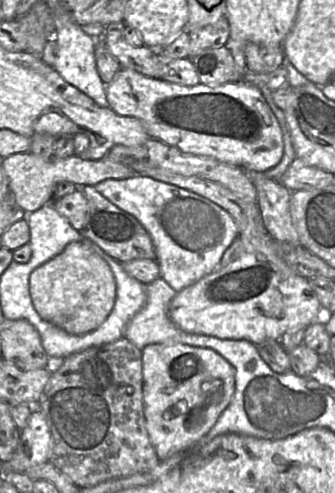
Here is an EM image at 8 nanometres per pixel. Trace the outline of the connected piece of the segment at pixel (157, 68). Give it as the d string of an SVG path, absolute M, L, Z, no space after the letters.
M104 35L101 39L118 60L121 68L135 70L147 77L162 79L163 68L159 61L158 49L147 46L136 47L123 39L108 41Z

